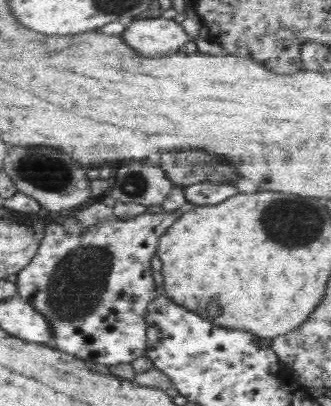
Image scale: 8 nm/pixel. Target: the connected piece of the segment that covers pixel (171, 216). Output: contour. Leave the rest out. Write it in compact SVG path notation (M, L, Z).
M190 204L168 213L164 210L161 213L152 214L149 212L142 213L132 219L121 220L116 216L112 215L99 221L96 225L91 225L82 233L68 234L62 226L58 223L48 223L46 224L46 229L44 230L44 238L39 243L39 247L36 252L36 256L30 261L29 265L26 265L22 271L16 274L16 296L24 298L26 301L30 302L30 305L35 306L47 321L50 322L51 329L54 330L54 338L50 341L50 346L54 349L59 349L65 351L66 353L71 353L84 361L90 360L91 362L100 364L101 366L111 366L124 363L131 363L134 359L142 357L145 355L145 346L147 343L148 333L148 322L146 322L145 317L148 313L148 303L156 297L156 284L154 283L153 271L152 271L152 258L157 255L158 243L160 237L168 231L168 227L173 224L185 211L191 211L196 207L196 204Z

